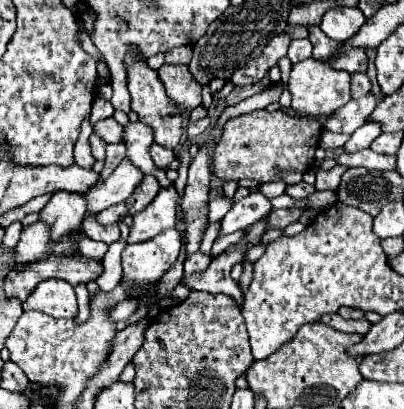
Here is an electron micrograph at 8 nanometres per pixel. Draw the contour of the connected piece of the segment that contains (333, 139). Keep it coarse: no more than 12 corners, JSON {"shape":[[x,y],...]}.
{"shape":[[322,132],[320,148],[342,148],[350,136]]}

